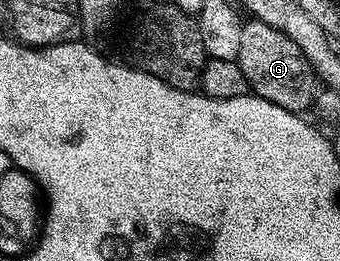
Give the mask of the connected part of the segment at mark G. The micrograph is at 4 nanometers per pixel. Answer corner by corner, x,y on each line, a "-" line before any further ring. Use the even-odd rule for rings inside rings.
254,17
242,21
239,56
235,60
243,68
243,76
247,76
250,91
258,98
279,104
279,108
287,108
293,114
301,114
314,105
319,82
313,66
303,56
299,44
279,32
279,28
271,28
271,24
263,24
263,20

